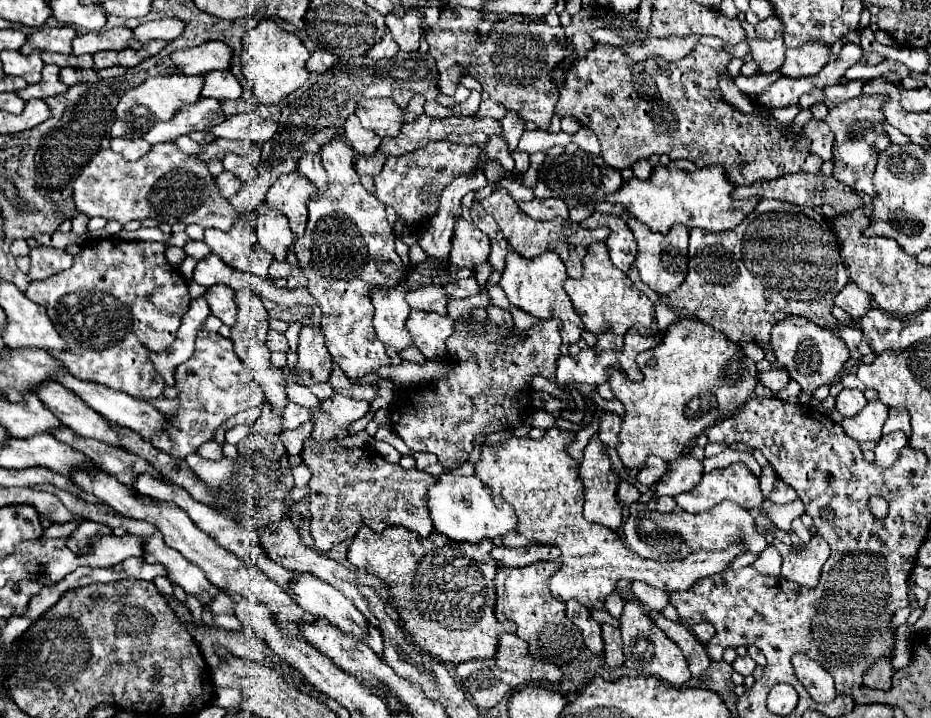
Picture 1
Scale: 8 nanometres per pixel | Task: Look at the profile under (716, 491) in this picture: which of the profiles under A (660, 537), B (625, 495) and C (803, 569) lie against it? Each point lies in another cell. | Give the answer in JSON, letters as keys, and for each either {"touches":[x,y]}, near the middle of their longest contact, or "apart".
{"A":{"touches":[715,505]},"B":"apart","C":"apart"}

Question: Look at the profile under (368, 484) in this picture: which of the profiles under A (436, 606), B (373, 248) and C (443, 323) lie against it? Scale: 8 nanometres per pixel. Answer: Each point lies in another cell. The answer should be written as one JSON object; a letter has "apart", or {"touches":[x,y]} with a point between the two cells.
{"A":{"touches":[392,525]},"B":"apart","C":"apart"}

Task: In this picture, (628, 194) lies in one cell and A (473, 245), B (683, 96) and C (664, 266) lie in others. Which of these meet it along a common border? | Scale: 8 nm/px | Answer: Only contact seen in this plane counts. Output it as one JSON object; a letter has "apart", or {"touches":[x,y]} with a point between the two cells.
{"A":"apart","B":{"touches":[706,166]},"C":{"touches":[655,231]}}

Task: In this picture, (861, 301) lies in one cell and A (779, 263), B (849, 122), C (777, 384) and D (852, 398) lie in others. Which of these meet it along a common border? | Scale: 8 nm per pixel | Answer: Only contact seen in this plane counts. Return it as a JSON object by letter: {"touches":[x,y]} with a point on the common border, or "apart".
{"A":{"touches":[838,292]},"B":"apart","C":"apart","D":"apart"}

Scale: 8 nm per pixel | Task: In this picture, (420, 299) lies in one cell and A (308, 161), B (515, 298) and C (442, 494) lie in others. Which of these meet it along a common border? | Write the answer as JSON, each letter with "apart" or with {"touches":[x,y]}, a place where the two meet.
{"A":"apart","B":"apart","C":"apart"}

